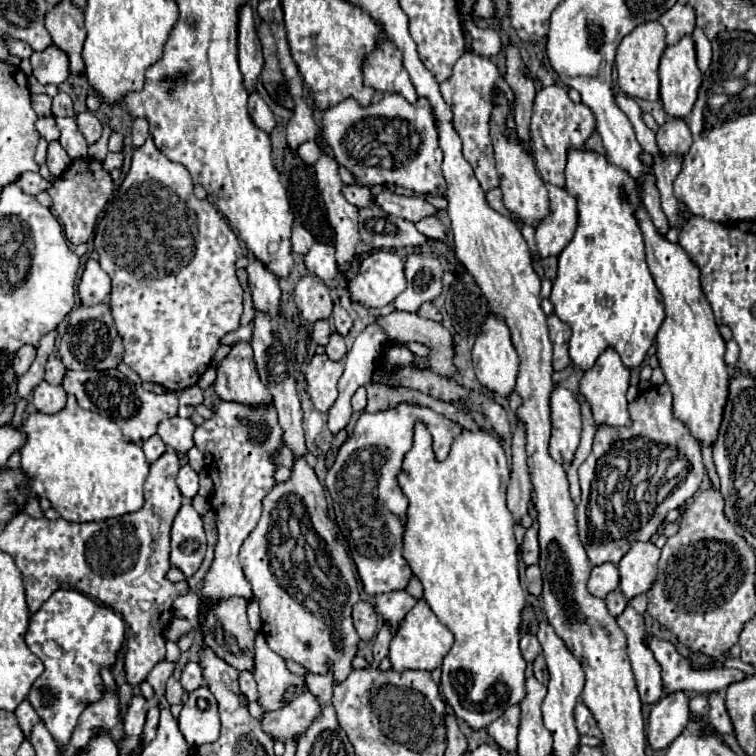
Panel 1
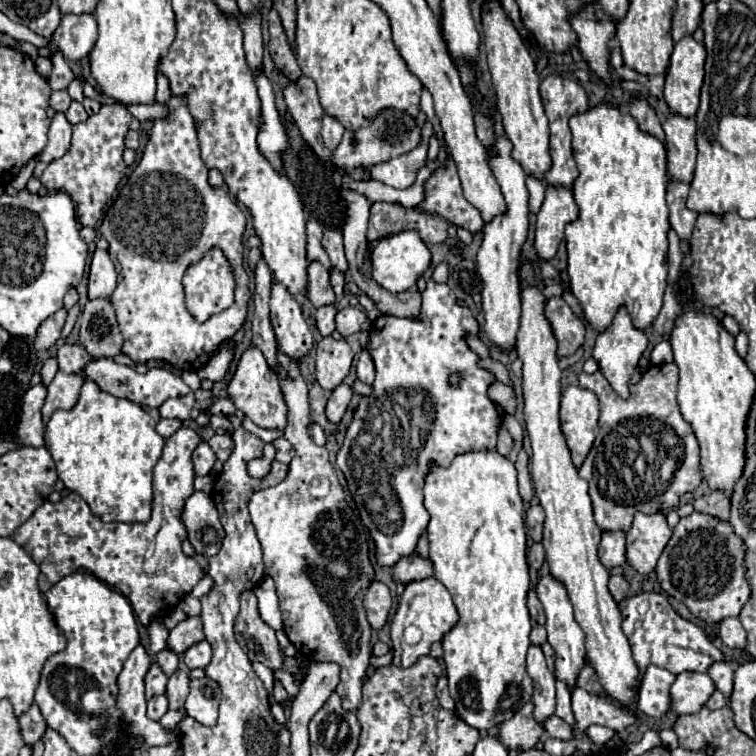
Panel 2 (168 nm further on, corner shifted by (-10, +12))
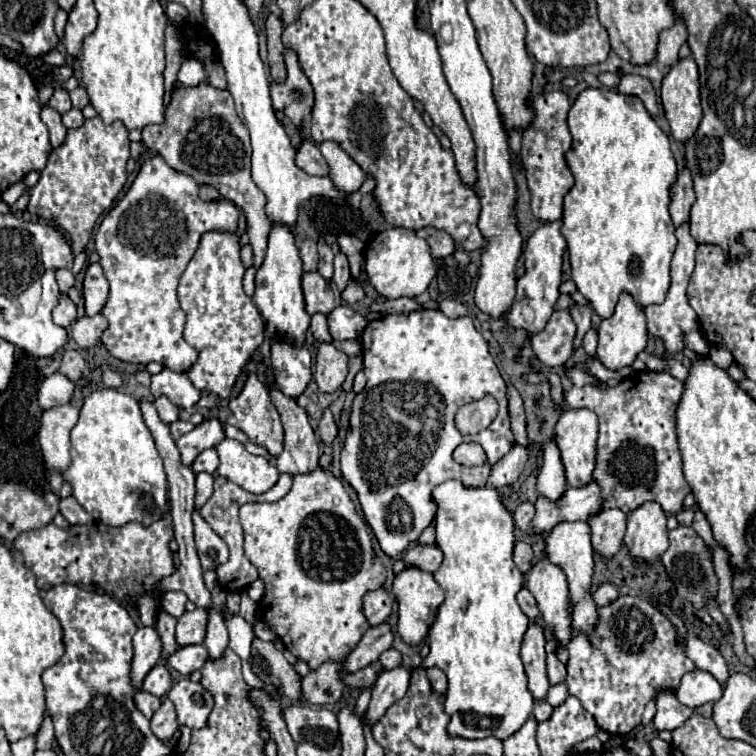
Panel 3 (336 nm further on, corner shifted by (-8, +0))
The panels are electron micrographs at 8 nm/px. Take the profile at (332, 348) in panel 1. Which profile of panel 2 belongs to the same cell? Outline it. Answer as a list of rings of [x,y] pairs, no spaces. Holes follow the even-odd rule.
[[[342,308],[336,314],[336,330],[346,338],[350,334],[356,334],[360,330],[370,328],[370,320],[366,318],[366,314],[358,308]]]

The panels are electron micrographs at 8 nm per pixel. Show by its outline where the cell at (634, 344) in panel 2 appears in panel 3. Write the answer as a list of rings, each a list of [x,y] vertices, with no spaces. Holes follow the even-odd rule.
[[[622,292],[620,300],[616,304],[616,310],[610,318],[604,318],[602,324],[598,326],[598,358],[600,362],[610,368],[610,370],[620,370],[636,360],[636,354],[646,348],[646,316],[644,308],[636,304],[636,300],[628,294]]]

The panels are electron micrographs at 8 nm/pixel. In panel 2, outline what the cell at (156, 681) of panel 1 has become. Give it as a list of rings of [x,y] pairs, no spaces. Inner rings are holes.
[[[186,618],[174,630],[170,630],[168,648],[174,654],[184,654],[186,648],[198,644],[200,640],[204,640],[204,632],[202,632],[200,618]]]

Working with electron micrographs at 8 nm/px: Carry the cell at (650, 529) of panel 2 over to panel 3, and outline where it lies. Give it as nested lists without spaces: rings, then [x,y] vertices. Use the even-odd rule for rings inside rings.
[[[644,502],[628,516],[624,544],[630,554],[644,562],[656,562],[668,548],[666,514],[656,502]]]

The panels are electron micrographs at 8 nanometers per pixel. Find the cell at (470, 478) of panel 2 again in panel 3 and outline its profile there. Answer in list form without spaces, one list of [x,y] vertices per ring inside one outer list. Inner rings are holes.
[[[448,480],[440,486],[434,488],[434,500],[438,504],[438,512],[436,512],[436,544],[442,548],[444,552],[444,560],[440,564],[440,568],[434,572],[436,582],[444,588],[446,592],[446,600],[444,604],[440,604],[438,612],[436,612],[436,620],[428,632],[428,646],[430,646],[430,654],[422,660],[422,666],[438,666],[446,678],[448,678],[448,692],[446,692],[446,712],[450,714],[450,722],[448,722],[448,734],[450,736],[458,736],[458,738],[486,738],[486,736],[496,736],[500,740],[506,740],[508,736],[512,736],[516,730],[520,730],[520,726],[530,718],[532,714],[532,694],[528,692],[528,678],[524,676],[524,664],[520,660],[520,644],[524,638],[524,632],[528,628],[528,616],[524,616],[524,612],[520,610],[518,602],[516,602],[516,592],[522,588],[524,580],[522,580],[522,572],[516,568],[514,560],[512,560],[512,550],[514,550],[514,518],[512,514],[504,508],[500,494],[496,488],[476,488],[476,490],[468,490],[466,486],[462,486],[462,482],[458,480]]]

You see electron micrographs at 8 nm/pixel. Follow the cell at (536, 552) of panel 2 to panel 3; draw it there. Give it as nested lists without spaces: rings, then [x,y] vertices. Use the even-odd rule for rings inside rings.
[[[516,542],[516,544],[514,544],[514,562],[516,562],[516,566],[518,566],[522,572],[528,572],[530,566],[532,566],[532,560],[534,560],[534,554],[532,554],[530,544],[526,544],[526,542]]]

